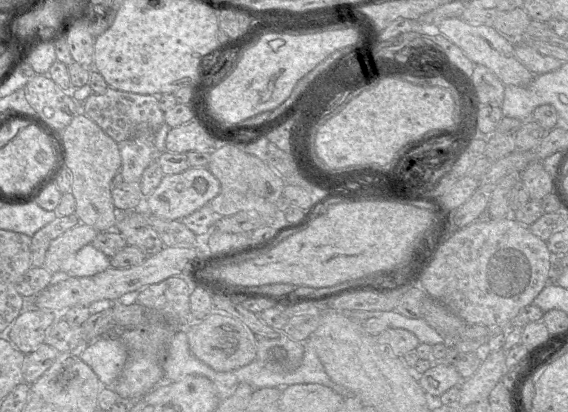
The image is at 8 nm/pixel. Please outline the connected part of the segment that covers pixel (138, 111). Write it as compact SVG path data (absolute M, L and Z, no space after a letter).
M110 87L103 94L92 93L82 103L82 112L117 143L140 135L154 135L164 123L165 113L159 108L154 95L124 92Z

